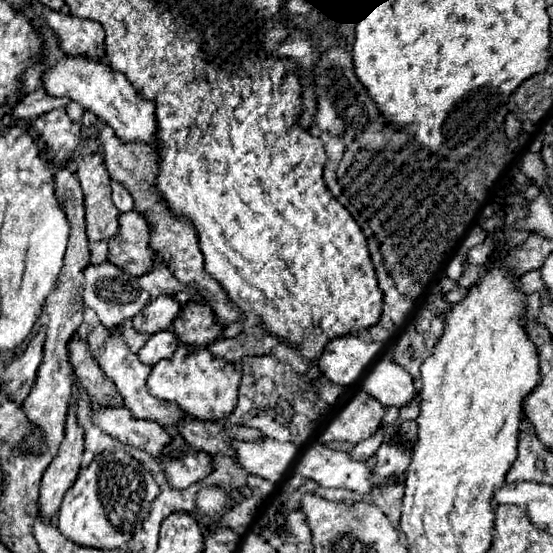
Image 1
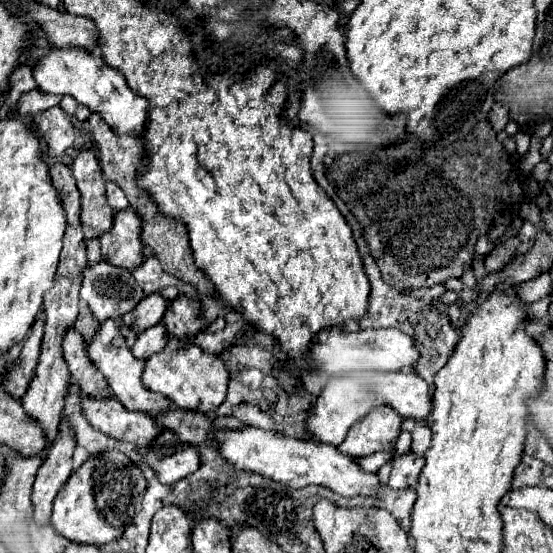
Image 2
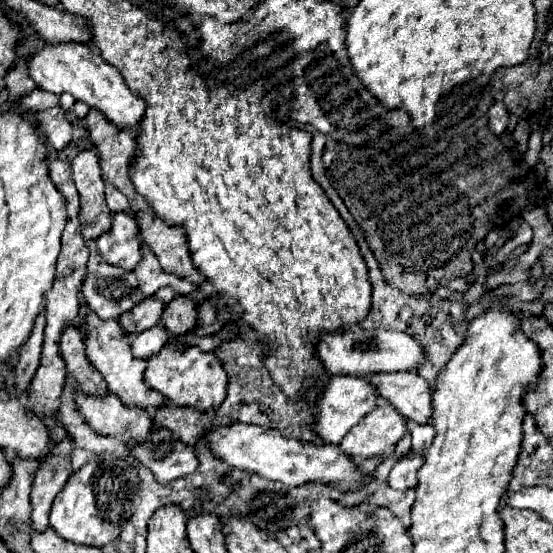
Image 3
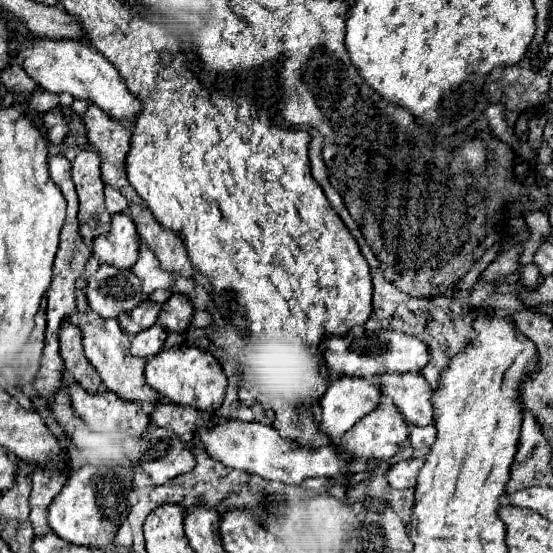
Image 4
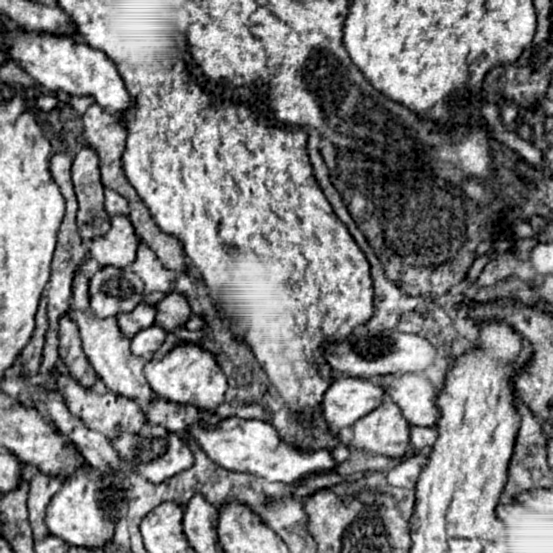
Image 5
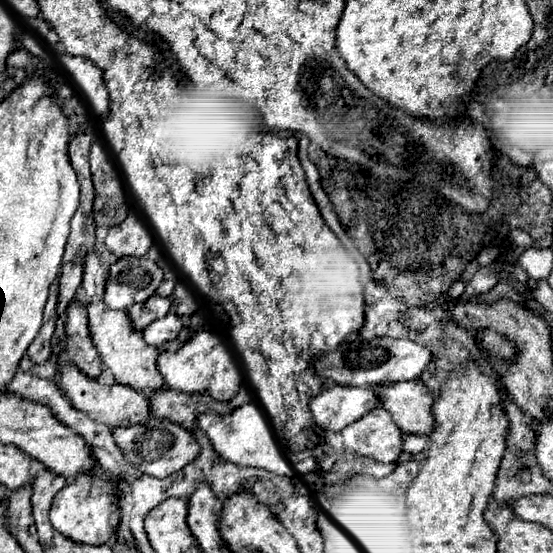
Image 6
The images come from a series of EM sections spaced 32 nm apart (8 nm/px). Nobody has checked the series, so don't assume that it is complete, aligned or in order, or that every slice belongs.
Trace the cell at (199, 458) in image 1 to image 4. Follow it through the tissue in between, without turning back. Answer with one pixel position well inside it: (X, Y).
(162, 455)

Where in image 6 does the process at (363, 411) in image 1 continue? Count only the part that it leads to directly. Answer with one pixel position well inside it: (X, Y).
(376, 436)

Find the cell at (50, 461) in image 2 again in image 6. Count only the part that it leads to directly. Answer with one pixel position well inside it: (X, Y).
(46, 486)

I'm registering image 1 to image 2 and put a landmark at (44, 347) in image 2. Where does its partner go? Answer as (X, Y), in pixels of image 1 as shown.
(48, 350)

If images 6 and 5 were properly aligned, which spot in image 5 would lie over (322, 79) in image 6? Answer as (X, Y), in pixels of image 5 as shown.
(328, 75)

